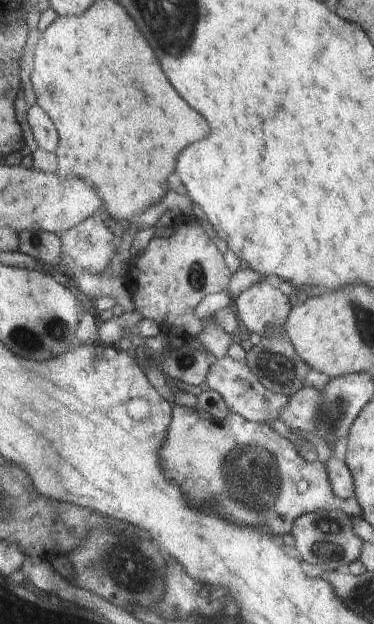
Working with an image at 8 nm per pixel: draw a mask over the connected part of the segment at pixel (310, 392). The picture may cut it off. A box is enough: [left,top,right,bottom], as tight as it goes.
[280,385,321,433]

